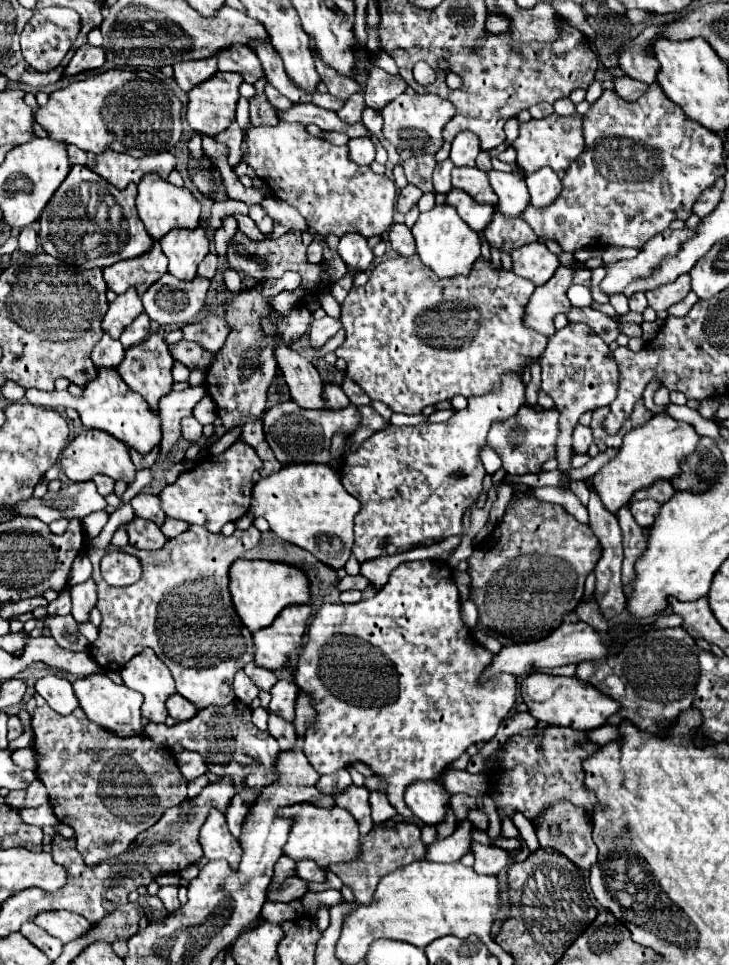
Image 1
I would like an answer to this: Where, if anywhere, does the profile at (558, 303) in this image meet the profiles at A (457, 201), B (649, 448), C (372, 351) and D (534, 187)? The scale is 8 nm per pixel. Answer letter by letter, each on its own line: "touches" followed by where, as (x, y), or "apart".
A: apart
B: apart
C: touches (524, 314)
D: apart

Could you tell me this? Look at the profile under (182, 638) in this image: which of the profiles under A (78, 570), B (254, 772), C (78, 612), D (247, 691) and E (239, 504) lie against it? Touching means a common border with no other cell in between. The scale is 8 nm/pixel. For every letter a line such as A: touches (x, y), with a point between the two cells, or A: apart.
A: touches (91, 563)
B: touches (217, 706)
C: touches (96, 591)
D: touches (232, 683)
E: touches (206, 528)

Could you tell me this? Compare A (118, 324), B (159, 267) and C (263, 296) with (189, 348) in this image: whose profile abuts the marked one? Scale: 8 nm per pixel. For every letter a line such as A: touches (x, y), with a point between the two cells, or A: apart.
A: apart
B: apart
C: touches (209, 364)

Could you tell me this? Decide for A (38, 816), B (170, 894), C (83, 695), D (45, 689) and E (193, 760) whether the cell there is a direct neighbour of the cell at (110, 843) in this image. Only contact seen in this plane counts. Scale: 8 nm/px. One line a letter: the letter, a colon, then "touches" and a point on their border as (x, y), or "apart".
A: touches (52, 812)
B: apart
C: touches (105, 728)
D: touches (58, 712)
E: touches (179, 770)

